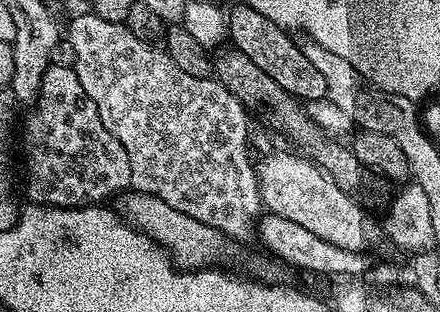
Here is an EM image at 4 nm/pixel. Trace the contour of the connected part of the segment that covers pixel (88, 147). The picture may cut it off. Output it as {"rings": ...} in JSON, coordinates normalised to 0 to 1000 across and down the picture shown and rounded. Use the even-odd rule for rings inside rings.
{"rings":[[[114,208],[95,247],[95,285],[82,327],[61,346],[64,372],[55,381],[55,484],[64,494],[64,522],[73,548],[111,599],[98,647],[114,663],[195,663],[227,657],[236,638],[261,631],[300,599],[295,516],[286,503],[286,478],[232,401],[232,375],[223,375],[223,349],[205,311],[195,311],[195,285],[186,285],[186,260],[177,260],[170,212],[141,218]]]}

